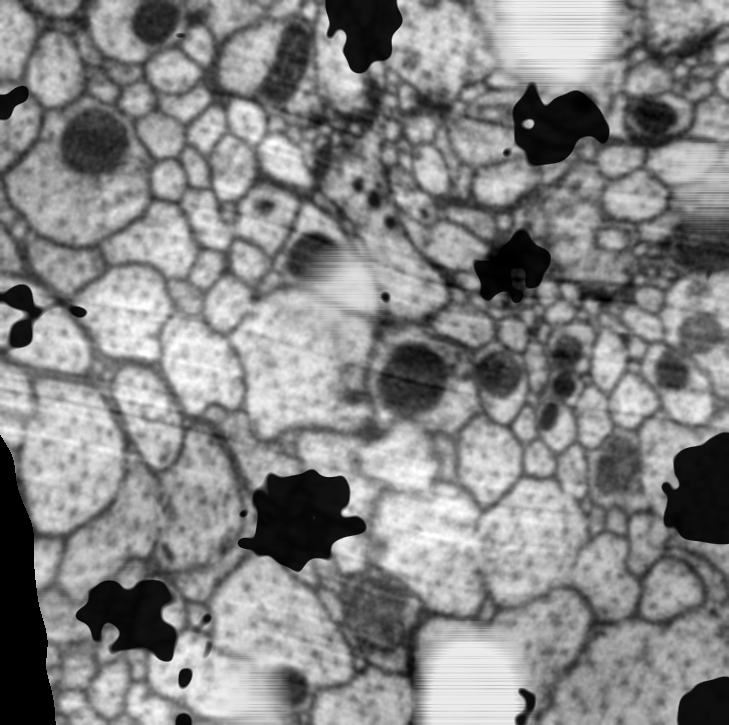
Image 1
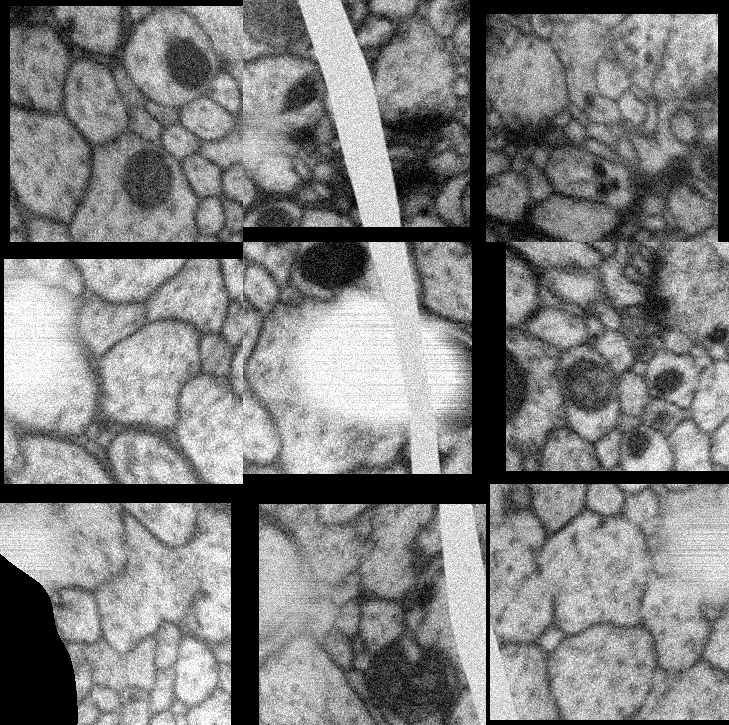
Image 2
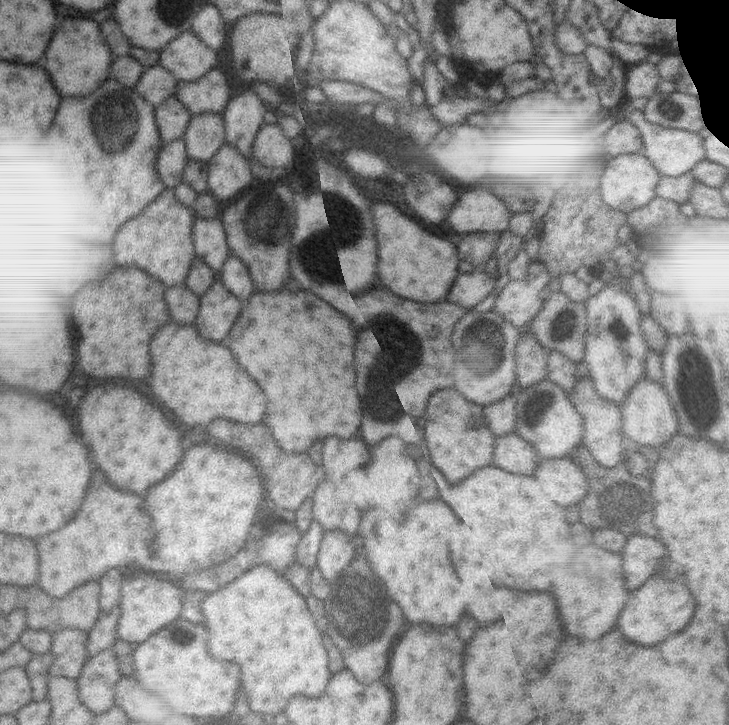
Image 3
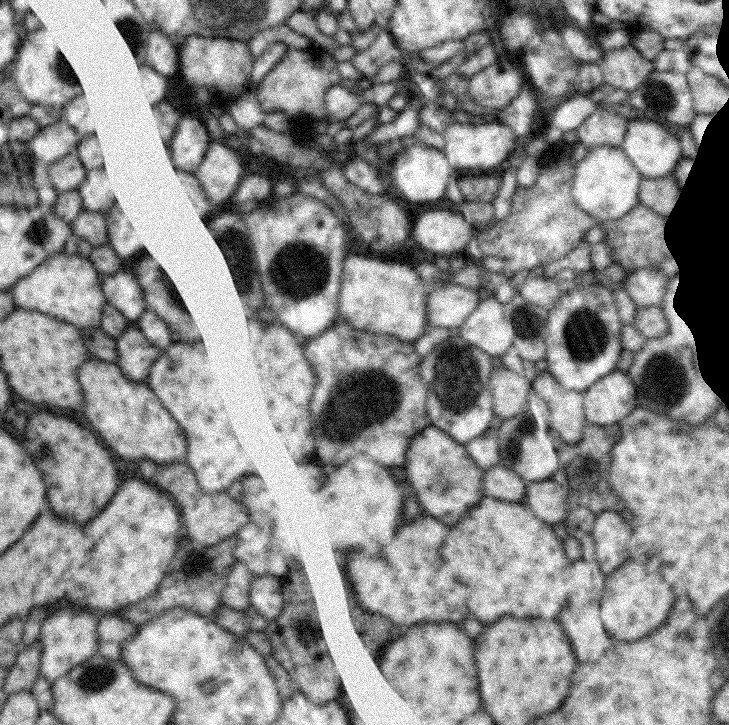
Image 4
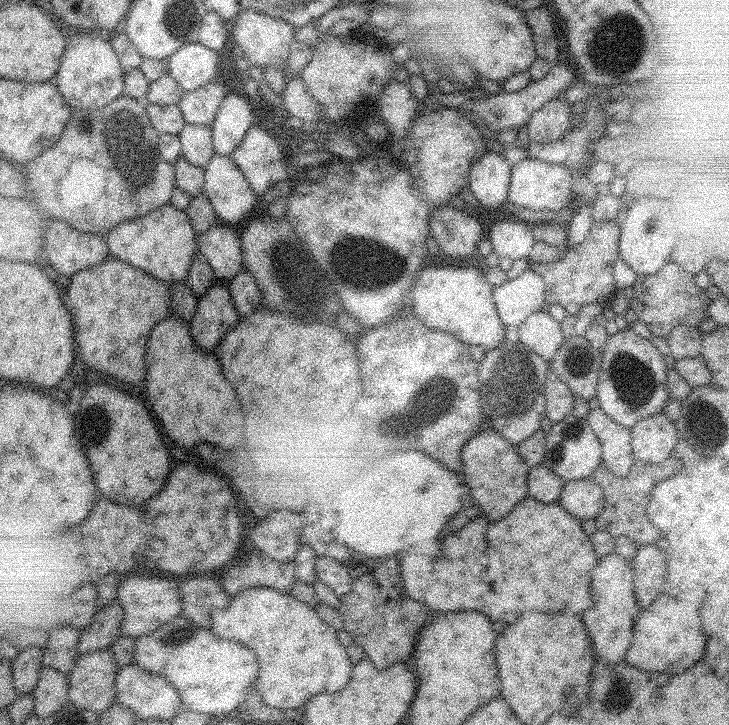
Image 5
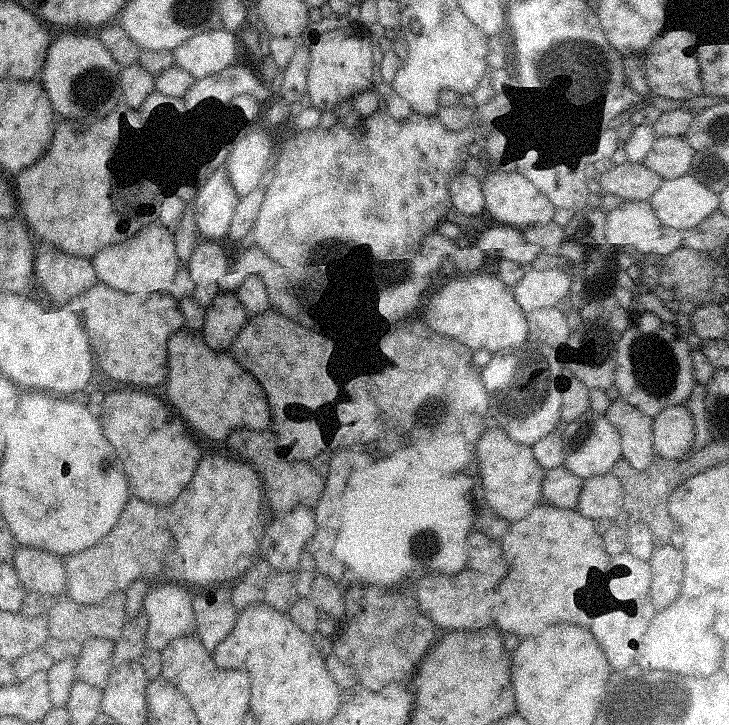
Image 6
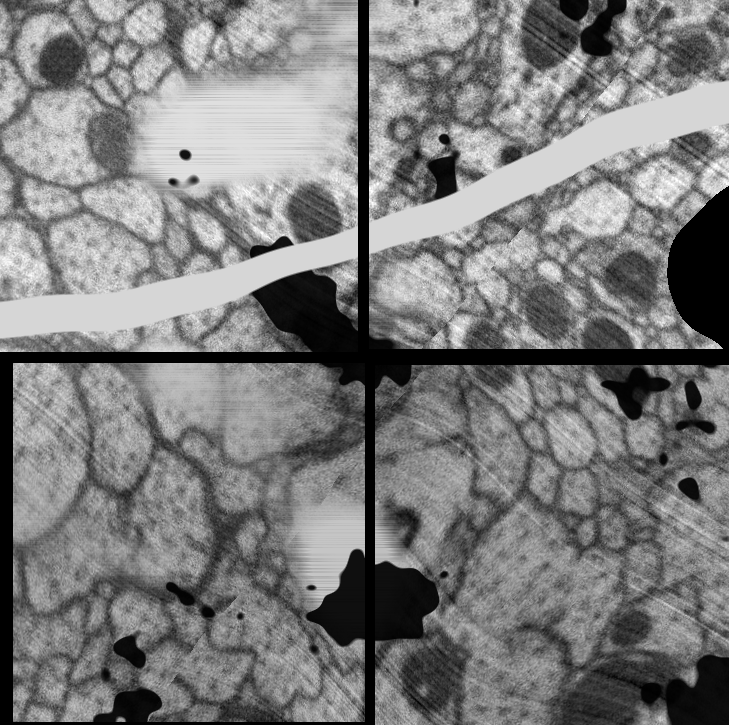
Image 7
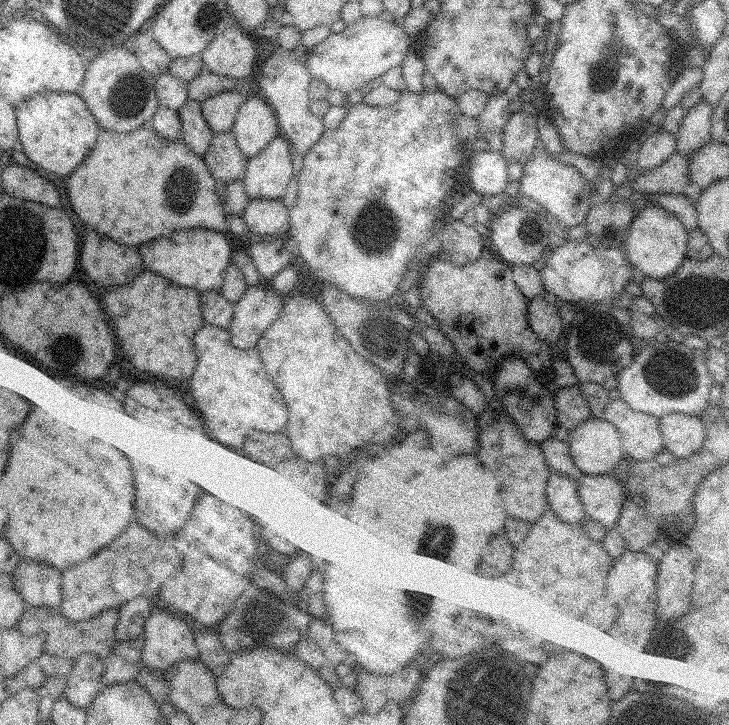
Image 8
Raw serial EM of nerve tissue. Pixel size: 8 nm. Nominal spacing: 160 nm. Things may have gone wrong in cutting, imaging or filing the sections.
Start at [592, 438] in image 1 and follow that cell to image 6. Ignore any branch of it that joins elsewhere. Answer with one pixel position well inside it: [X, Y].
[636, 431]

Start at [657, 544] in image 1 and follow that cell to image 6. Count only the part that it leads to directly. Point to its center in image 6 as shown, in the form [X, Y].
[668, 563]

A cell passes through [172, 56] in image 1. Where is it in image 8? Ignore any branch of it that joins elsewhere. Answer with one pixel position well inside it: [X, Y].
[232, 54]

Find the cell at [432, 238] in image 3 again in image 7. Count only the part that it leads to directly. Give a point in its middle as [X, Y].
[425, 287]

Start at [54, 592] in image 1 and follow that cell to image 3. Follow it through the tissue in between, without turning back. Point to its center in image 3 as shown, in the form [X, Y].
[80, 610]

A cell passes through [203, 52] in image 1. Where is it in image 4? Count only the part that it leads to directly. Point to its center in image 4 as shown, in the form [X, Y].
[161, 54]

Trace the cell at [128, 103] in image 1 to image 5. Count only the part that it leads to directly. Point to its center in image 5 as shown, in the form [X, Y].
[166, 92]

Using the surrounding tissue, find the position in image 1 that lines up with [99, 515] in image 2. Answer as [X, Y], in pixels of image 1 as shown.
[113, 460]

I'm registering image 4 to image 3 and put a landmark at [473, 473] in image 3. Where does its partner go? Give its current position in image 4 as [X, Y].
[458, 506]

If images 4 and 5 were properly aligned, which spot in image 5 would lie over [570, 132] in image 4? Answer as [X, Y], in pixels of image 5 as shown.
[621, 174]

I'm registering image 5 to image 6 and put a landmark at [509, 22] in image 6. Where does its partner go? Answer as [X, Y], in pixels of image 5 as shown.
[559, 5]

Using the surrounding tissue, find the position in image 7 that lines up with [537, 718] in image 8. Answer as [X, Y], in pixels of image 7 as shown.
[481, 710]

